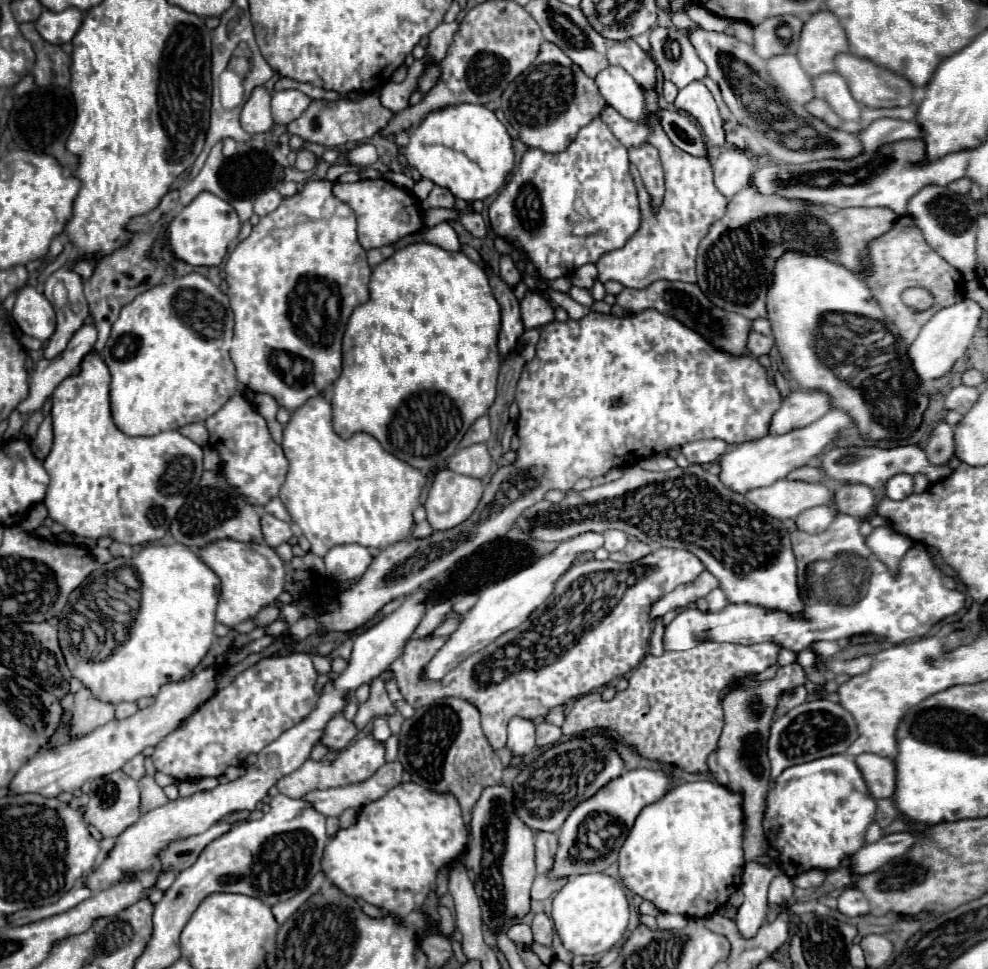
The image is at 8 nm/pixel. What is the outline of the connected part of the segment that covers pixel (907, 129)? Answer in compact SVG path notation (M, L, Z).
M880 118L872 122L868 128L864 128L860 134L860 140L864 144L864 150L878 150L878 146L884 146L886 142L898 142L906 138L920 138L922 126L918 122L906 122L896 118Z

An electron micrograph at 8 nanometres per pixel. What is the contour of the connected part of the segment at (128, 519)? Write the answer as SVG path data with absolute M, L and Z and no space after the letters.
M98 354L84 356L78 376L68 376L52 394L54 446L44 460L50 474L48 494L44 504L54 522L64 524L72 534L82 538L108 536L128 546L142 546L160 540L178 510L186 502L192 488L202 478L202 448L180 432L160 432L148 438L132 438L116 428L110 412L110 372Z

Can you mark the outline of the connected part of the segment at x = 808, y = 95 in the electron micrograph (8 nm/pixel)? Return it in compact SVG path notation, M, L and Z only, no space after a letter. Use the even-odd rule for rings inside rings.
M774 56L768 60L768 74L776 82L776 86L784 92L784 96L792 102L806 104L814 98L812 80L802 70L796 56Z

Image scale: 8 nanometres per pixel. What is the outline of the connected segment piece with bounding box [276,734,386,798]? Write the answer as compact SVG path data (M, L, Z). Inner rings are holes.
M370 734L352 742L350 746L346 746L342 752L338 752L332 760L306 760L298 770L294 770L292 774L284 776L278 780L276 788L290 796L290 798L300 798L310 790L324 790L324 788L334 788L334 786L350 786L350 784L358 784L364 782L366 778L370 778L380 766L384 766L384 746L378 744Z

